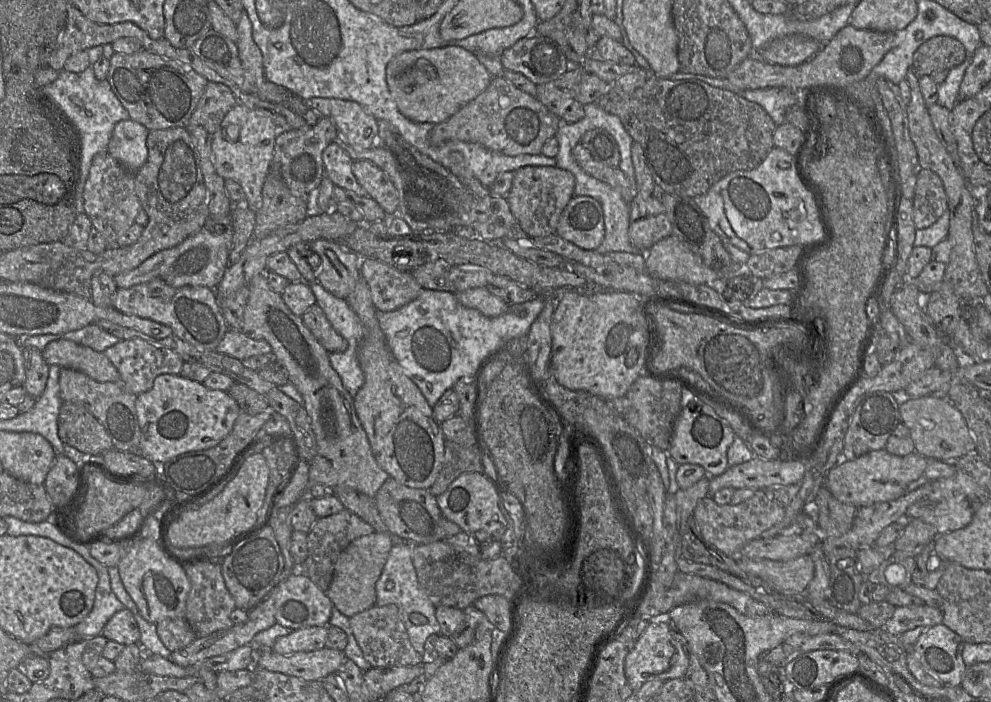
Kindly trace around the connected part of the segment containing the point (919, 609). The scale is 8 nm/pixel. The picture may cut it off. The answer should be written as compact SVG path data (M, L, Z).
M923 606L896 607L890 619L882 627L894 635L902 635L916 627L933 627L943 623L943 612L937 608Z

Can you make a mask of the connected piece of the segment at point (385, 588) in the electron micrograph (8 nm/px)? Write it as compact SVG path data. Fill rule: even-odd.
M396 544L392 546L381 575L375 585L375 605L397 606L399 617L404 622L410 643L415 651L422 656L425 655L424 643L426 639L432 634L440 635L440 626L435 616L436 607L429 600L418 582L417 573L412 562L413 547L414 545L412 544ZM412 613L422 614L426 617L427 622L425 624L414 625L410 620Z

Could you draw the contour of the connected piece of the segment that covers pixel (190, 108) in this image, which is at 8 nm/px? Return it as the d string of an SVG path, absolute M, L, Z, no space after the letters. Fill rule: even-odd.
M145 49L134 54L114 53L110 58L107 81L130 119L149 131L187 127L208 83L189 65Z

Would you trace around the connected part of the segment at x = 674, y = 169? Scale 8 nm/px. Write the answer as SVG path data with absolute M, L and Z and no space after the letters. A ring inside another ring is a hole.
M652 75L642 87L632 92L610 86L597 103L607 113L618 116L633 141L641 146L655 184L665 193L681 198L703 195L728 174L756 168L775 147L773 134L777 125L762 107L700 80L671 80Z

